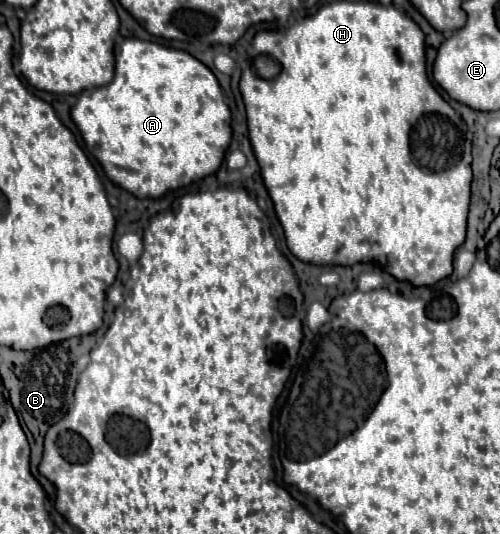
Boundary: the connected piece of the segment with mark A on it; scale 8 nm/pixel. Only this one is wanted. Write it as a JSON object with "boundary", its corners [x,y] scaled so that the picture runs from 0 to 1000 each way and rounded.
{"boundary":[[[274,71],[250,75],[230,101],[226,154],[158,176],[142,225],[158,240],[182,292],[198,300],[214,333],[274,371],[326,371],[386,337],[426,326],[462,266],[462,210],[426,135],[382,101]]]}

